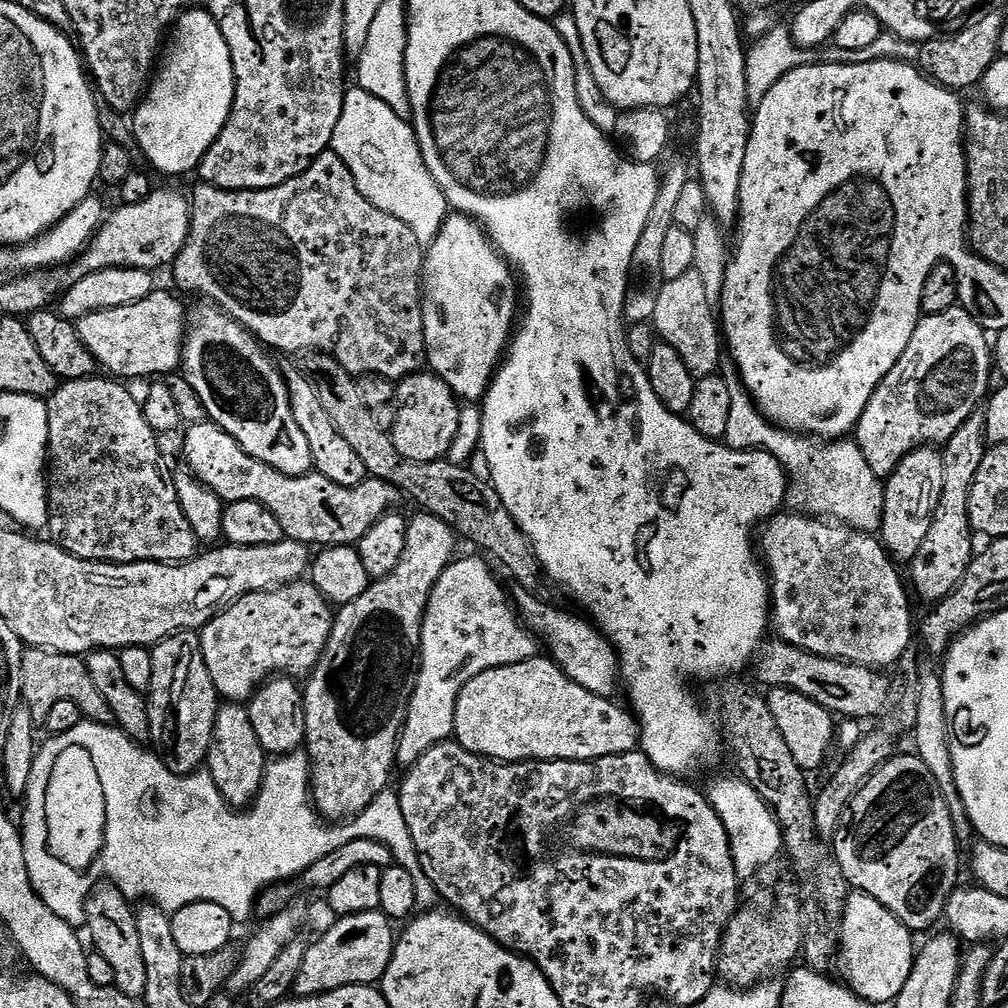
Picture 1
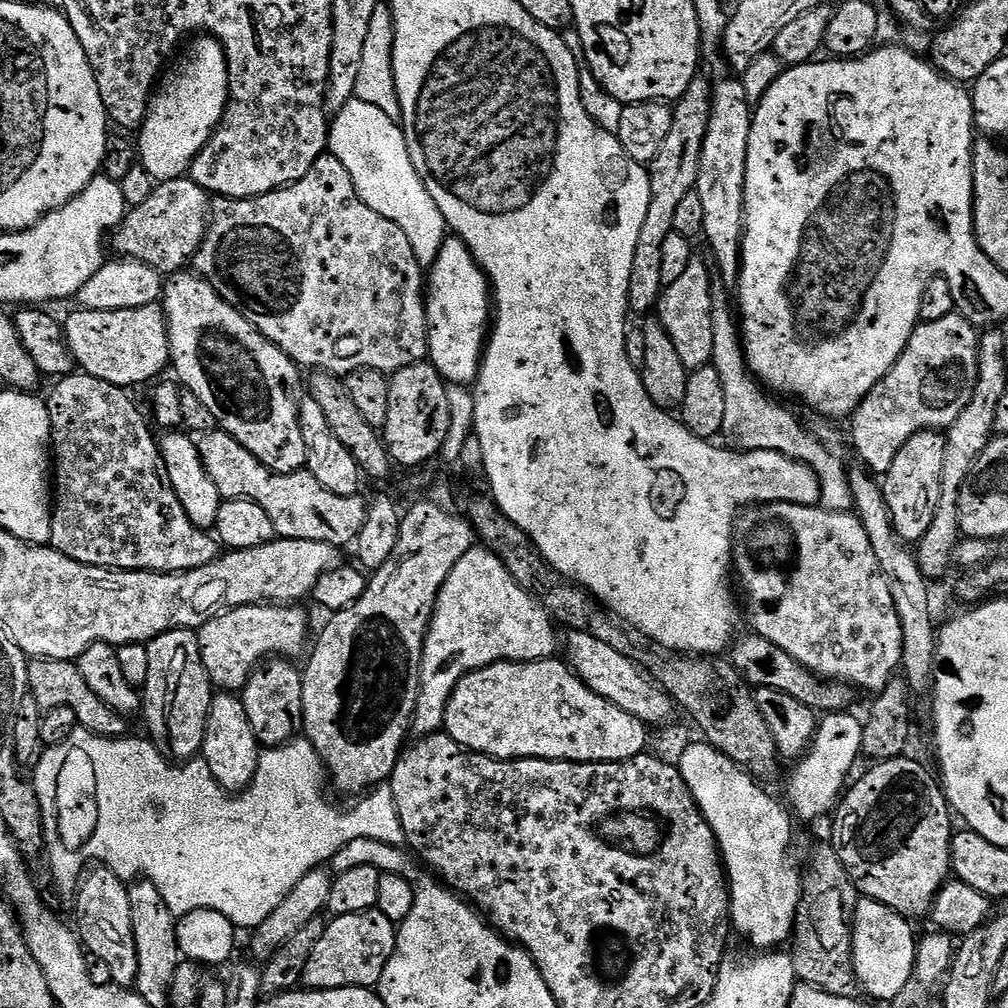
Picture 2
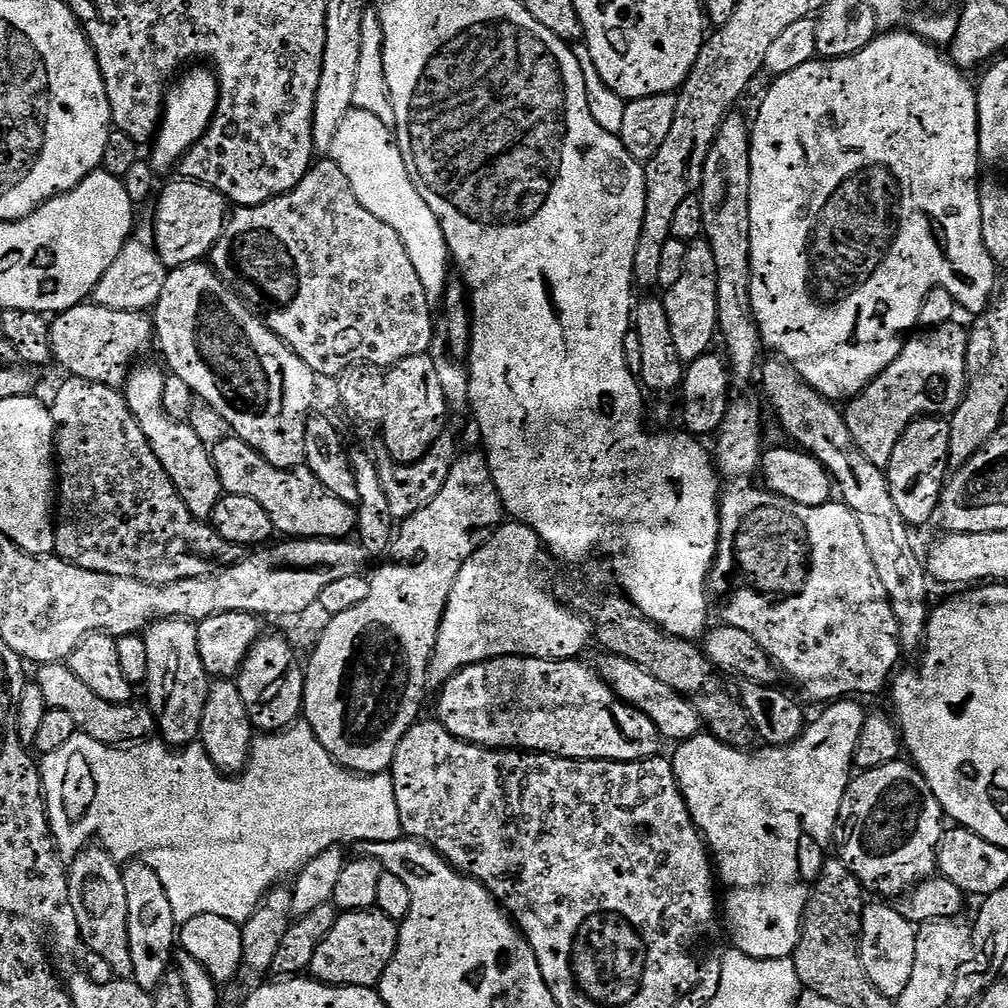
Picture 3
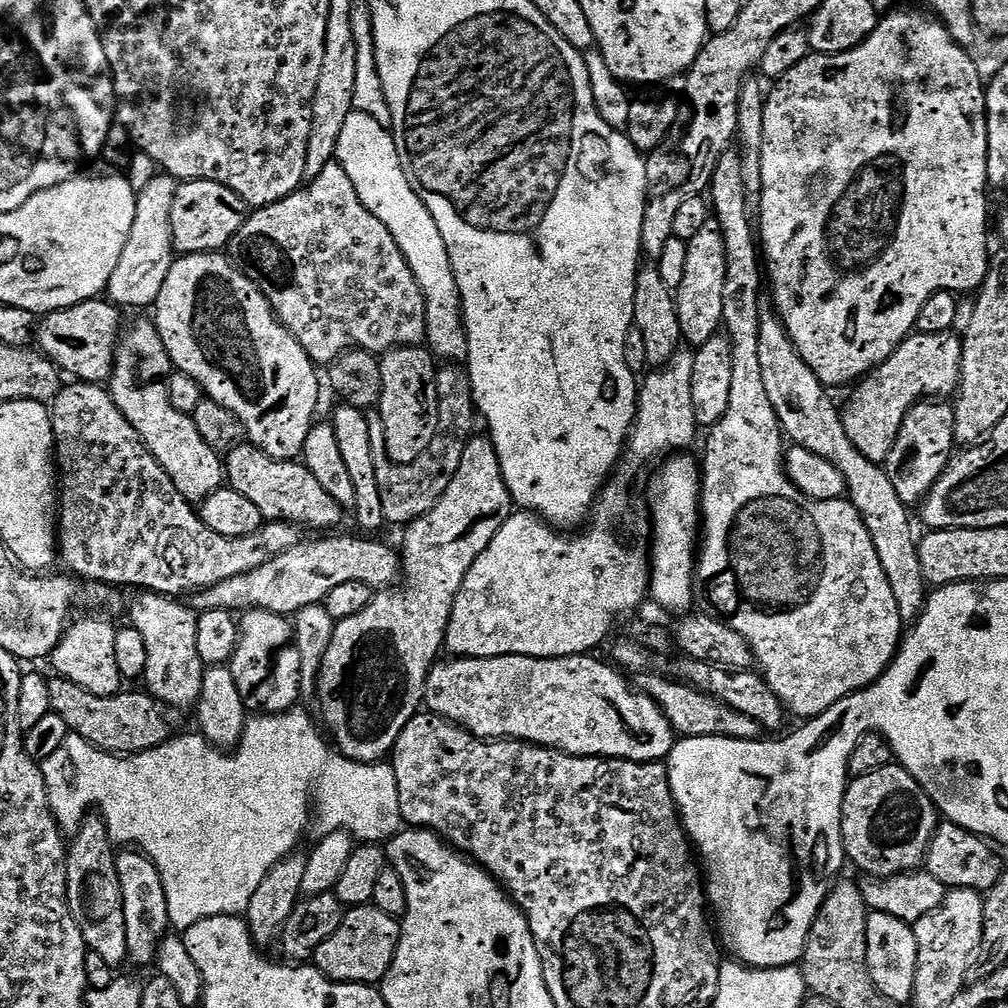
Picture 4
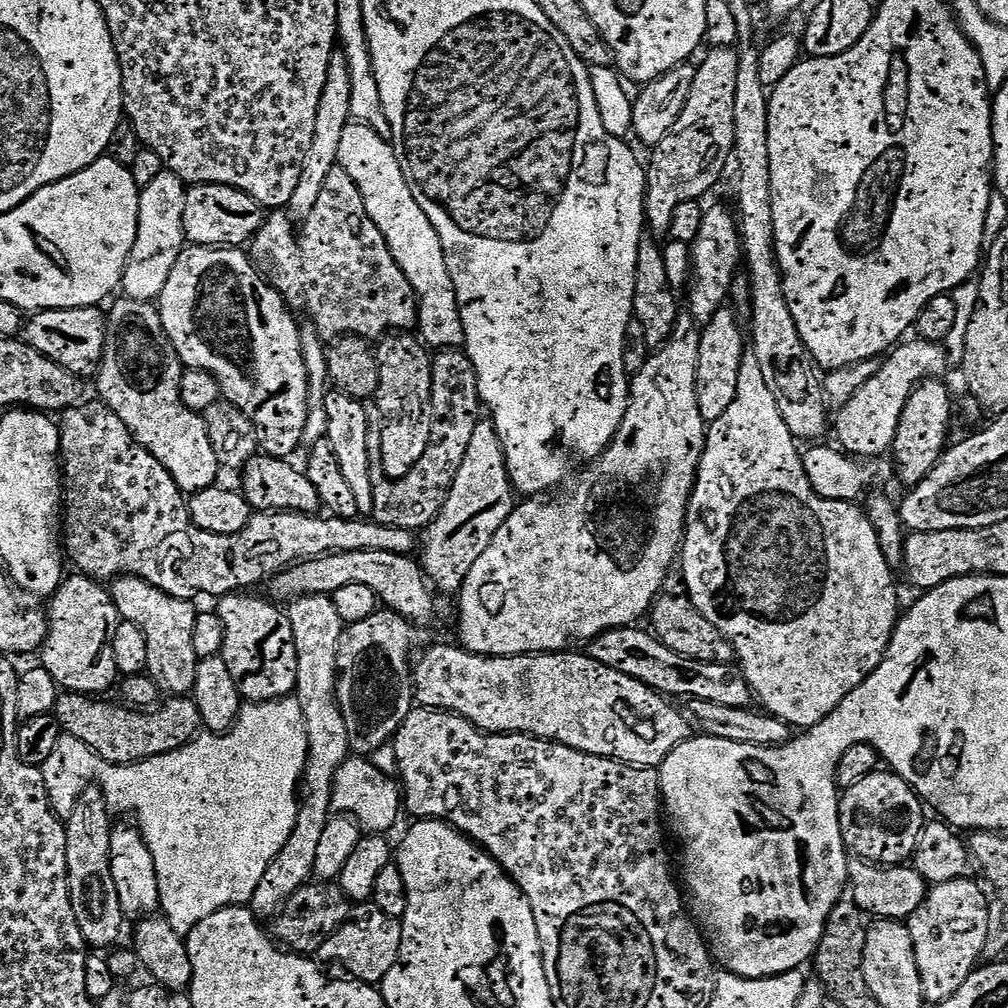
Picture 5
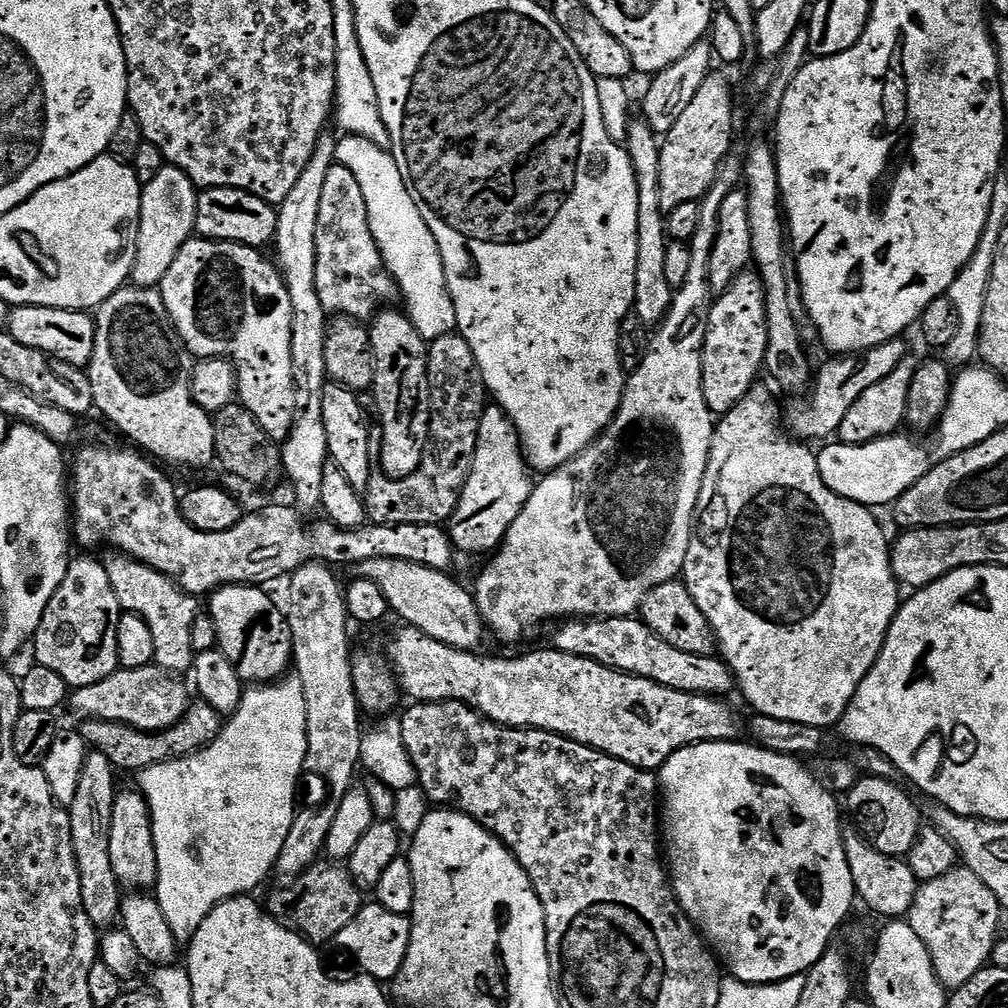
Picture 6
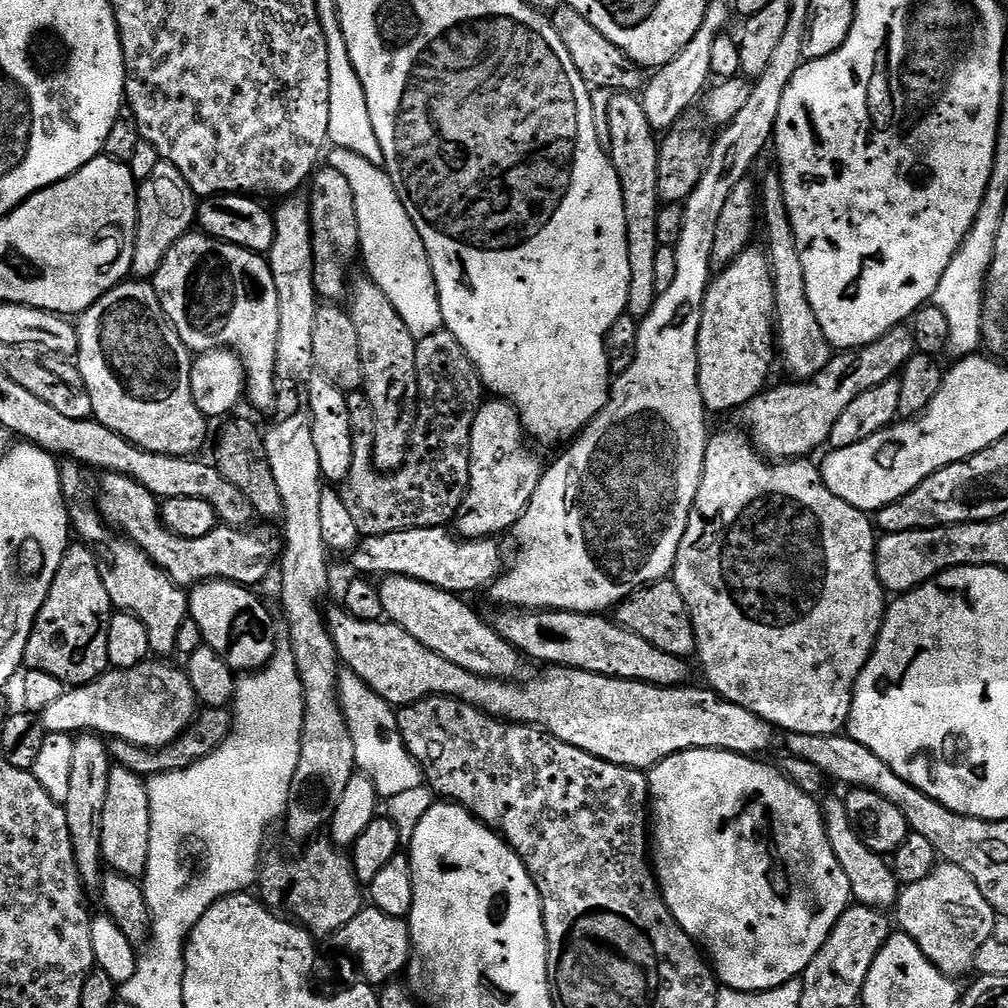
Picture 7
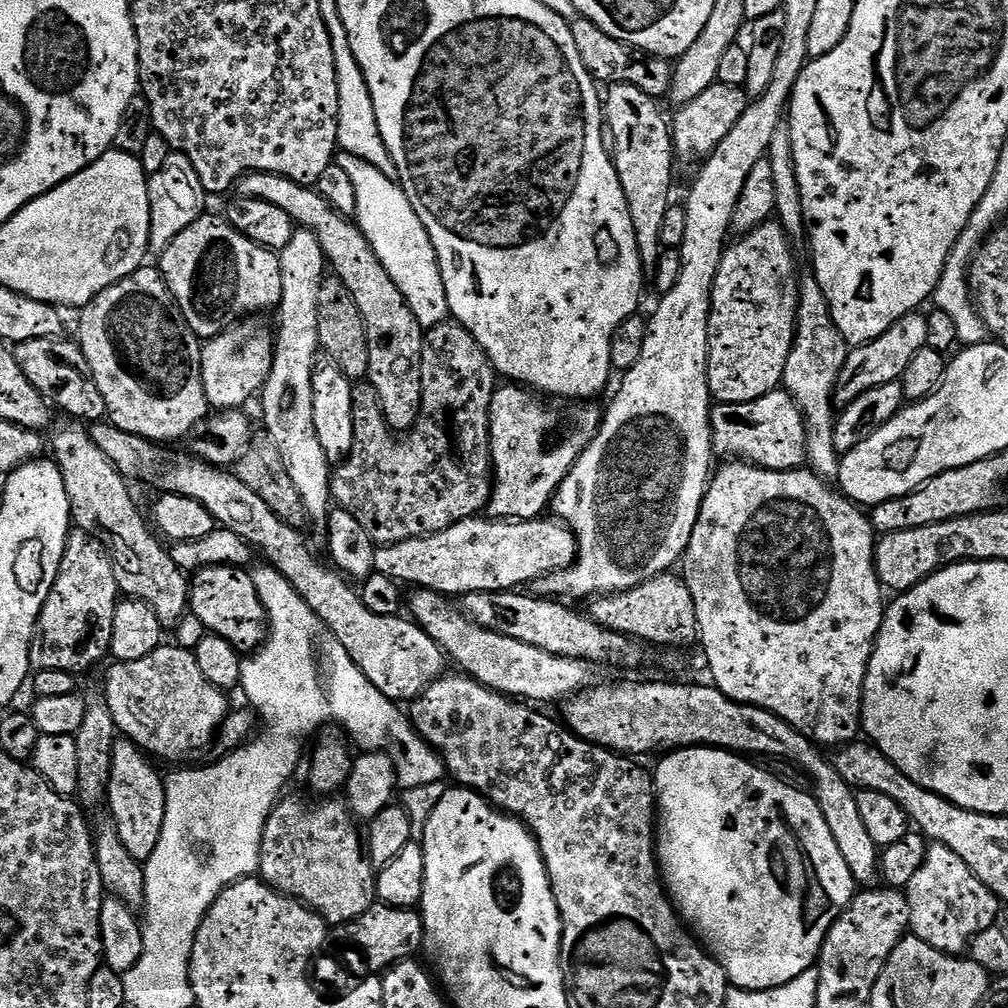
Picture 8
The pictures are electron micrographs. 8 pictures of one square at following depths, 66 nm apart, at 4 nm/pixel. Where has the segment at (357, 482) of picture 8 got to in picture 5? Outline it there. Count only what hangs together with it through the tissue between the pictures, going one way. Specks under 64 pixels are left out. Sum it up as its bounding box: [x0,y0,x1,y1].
[371,349,482,532]

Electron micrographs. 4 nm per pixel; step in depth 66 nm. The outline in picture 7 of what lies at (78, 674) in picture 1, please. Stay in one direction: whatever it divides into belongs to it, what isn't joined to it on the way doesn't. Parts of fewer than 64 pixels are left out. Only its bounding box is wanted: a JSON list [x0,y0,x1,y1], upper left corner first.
[110,707,234,778]

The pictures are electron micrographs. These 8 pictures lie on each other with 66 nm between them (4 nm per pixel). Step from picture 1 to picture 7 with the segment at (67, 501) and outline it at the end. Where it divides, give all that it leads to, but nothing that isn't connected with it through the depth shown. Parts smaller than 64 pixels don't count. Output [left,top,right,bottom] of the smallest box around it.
[98,474,506,594]

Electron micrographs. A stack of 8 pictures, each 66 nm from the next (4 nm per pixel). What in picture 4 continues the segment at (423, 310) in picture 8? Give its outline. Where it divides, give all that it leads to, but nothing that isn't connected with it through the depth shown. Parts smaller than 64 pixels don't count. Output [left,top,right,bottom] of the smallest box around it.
[336,110,468,362]

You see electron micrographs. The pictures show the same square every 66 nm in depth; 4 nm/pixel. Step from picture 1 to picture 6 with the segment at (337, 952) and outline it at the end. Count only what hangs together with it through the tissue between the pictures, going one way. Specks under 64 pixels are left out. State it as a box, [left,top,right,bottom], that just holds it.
[335,902,412,982]

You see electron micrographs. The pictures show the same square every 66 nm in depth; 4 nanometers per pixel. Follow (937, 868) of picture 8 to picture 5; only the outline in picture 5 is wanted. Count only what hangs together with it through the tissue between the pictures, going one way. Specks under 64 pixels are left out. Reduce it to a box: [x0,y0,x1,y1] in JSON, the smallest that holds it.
[906,878,990,1006]

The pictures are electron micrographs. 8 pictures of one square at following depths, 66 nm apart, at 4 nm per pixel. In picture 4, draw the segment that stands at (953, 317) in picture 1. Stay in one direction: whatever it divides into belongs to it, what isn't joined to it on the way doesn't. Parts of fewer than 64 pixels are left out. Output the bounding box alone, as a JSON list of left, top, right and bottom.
[842,331,962,465]

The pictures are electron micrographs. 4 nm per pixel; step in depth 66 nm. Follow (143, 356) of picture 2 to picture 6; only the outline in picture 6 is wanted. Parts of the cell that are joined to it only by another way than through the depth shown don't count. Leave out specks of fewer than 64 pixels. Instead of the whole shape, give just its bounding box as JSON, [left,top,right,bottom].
[6,306,96,370]

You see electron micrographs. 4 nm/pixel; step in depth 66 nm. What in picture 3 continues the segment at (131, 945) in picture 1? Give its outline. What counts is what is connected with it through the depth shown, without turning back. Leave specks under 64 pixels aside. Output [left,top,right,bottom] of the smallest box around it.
[68,846,134,977]

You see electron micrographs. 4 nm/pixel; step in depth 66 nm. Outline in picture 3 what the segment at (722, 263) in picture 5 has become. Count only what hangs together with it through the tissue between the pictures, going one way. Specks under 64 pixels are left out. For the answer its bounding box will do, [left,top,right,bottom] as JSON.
[662,238,718,361]

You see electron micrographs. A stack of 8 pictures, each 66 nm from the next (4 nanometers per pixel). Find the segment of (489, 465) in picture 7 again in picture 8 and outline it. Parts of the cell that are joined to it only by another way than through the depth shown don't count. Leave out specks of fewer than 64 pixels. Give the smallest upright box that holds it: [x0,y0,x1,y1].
[487,382,602,520]

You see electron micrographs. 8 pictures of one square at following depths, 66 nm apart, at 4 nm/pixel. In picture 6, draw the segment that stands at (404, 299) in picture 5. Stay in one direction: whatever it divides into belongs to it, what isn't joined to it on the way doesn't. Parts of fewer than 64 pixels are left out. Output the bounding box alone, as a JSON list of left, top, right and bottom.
[316,164,398,318]

